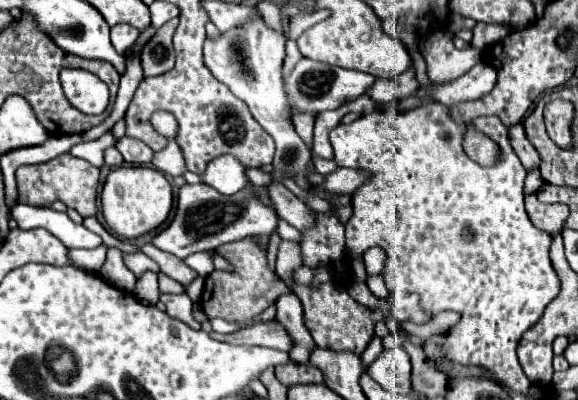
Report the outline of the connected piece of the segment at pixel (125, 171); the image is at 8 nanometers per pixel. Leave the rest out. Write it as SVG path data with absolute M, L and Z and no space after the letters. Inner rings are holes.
M123 166L113 170L101 192L101 208L109 228L127 240L135 240L157 230L173 208L173 190L163 172L149 166Z

